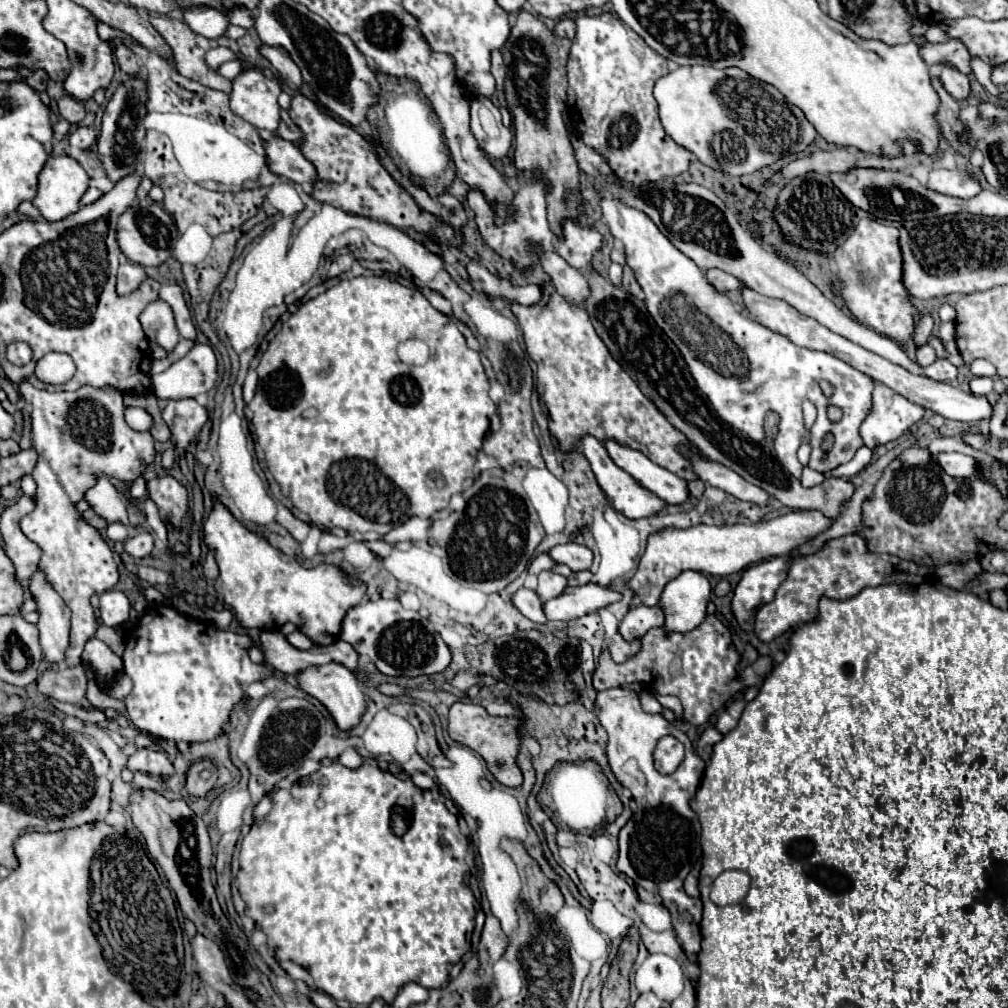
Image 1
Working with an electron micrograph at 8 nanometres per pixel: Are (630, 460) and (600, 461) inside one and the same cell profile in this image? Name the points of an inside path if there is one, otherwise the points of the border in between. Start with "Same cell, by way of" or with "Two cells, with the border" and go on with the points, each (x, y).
Two cells, with the border (605, 444), (607, 453), (609, 453), (617, 467), (629, 473), (635, 481), (638, 481), (643, 487), (655, 493), (666, 504)

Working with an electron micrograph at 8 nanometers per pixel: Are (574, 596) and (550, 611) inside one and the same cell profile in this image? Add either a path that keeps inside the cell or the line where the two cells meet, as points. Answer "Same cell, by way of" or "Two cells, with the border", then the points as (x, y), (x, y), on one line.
Same cell, by way of (563, 607)

